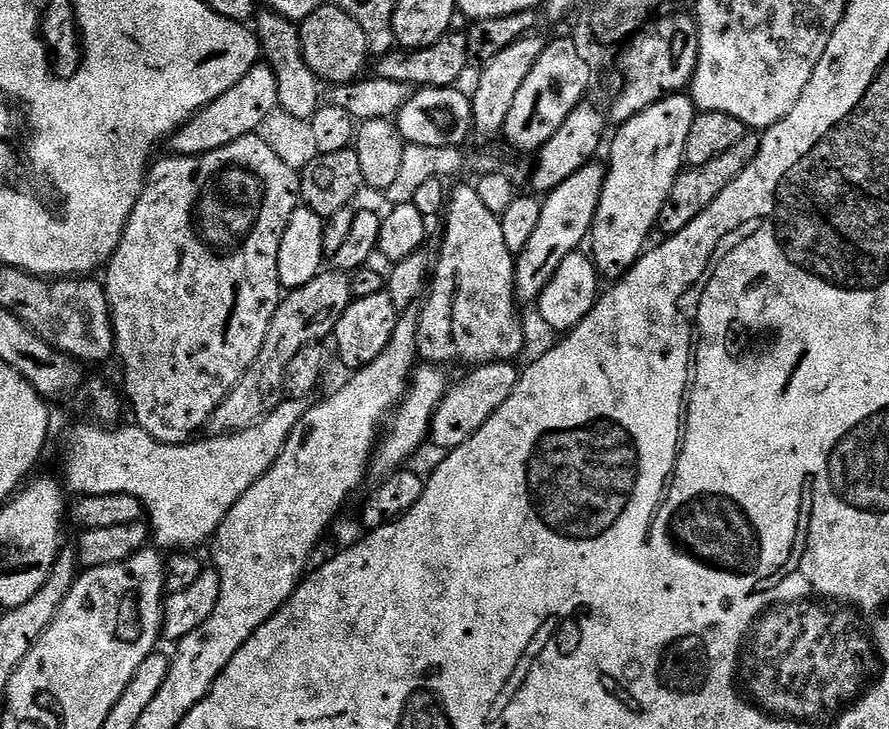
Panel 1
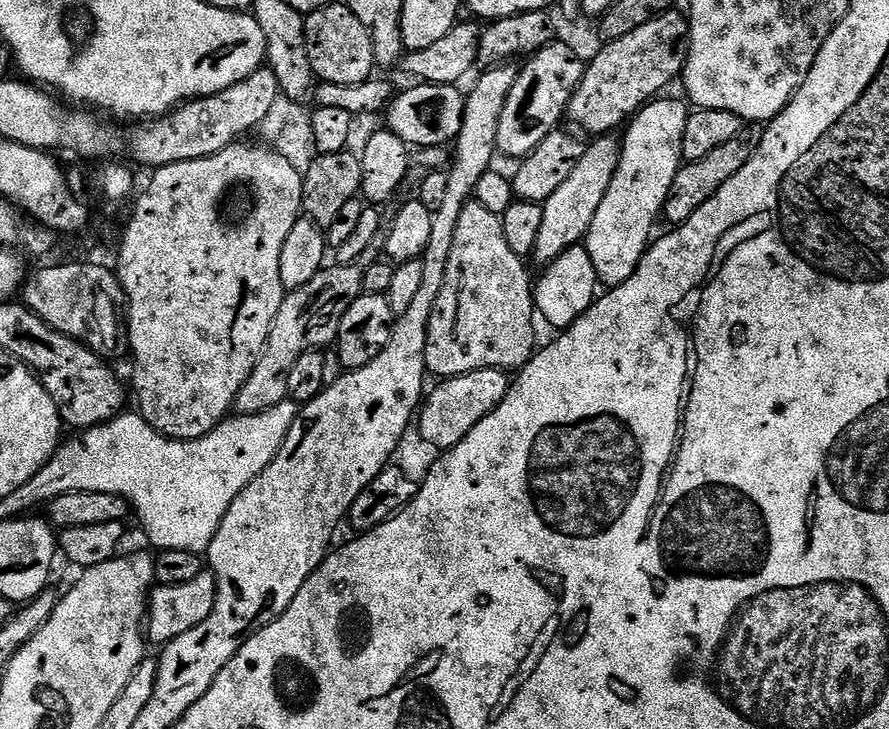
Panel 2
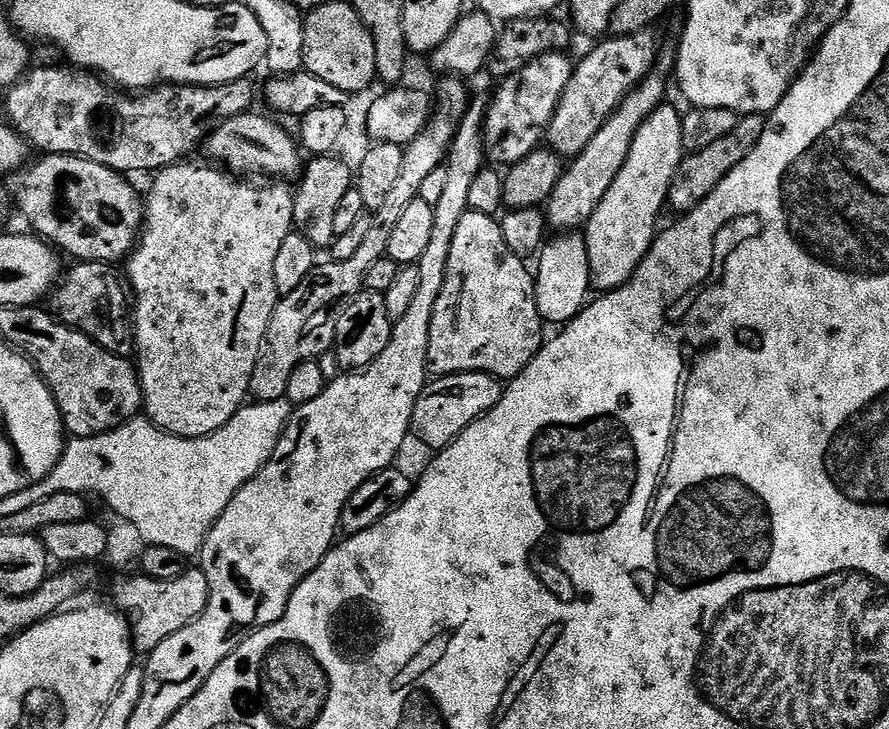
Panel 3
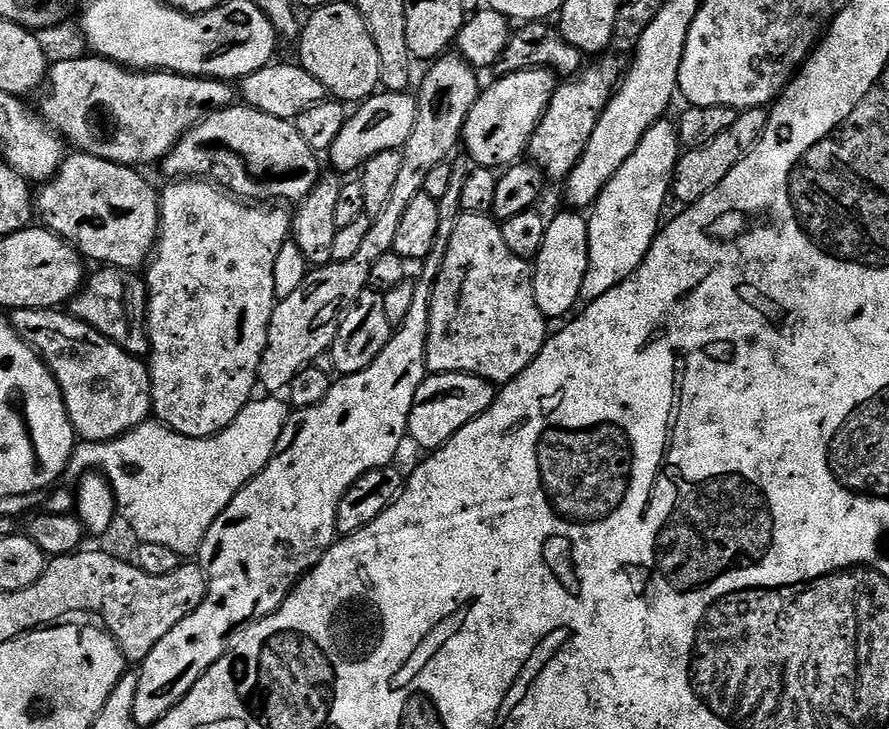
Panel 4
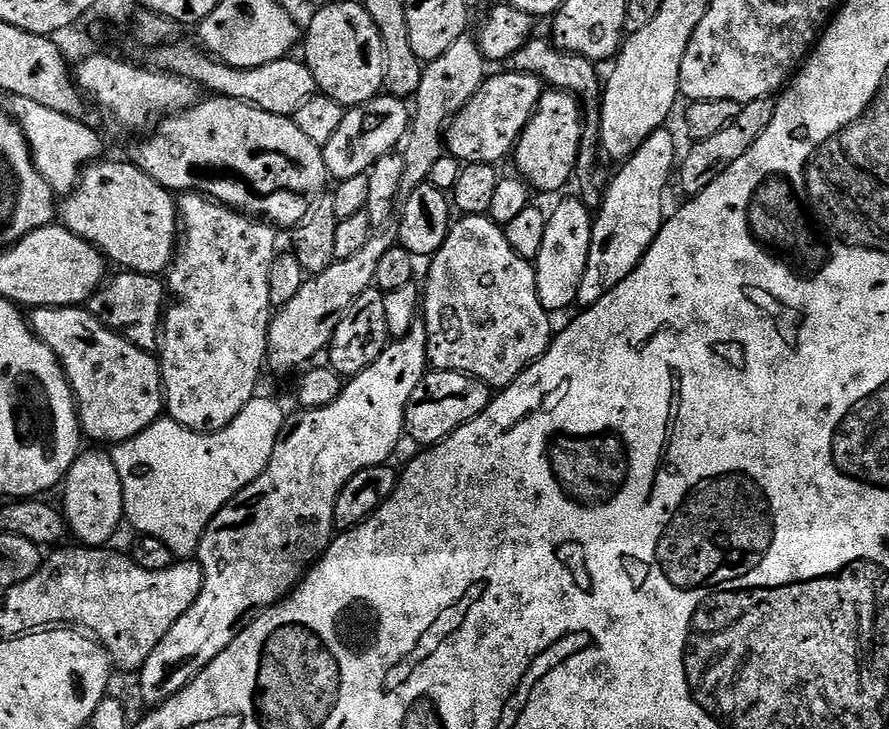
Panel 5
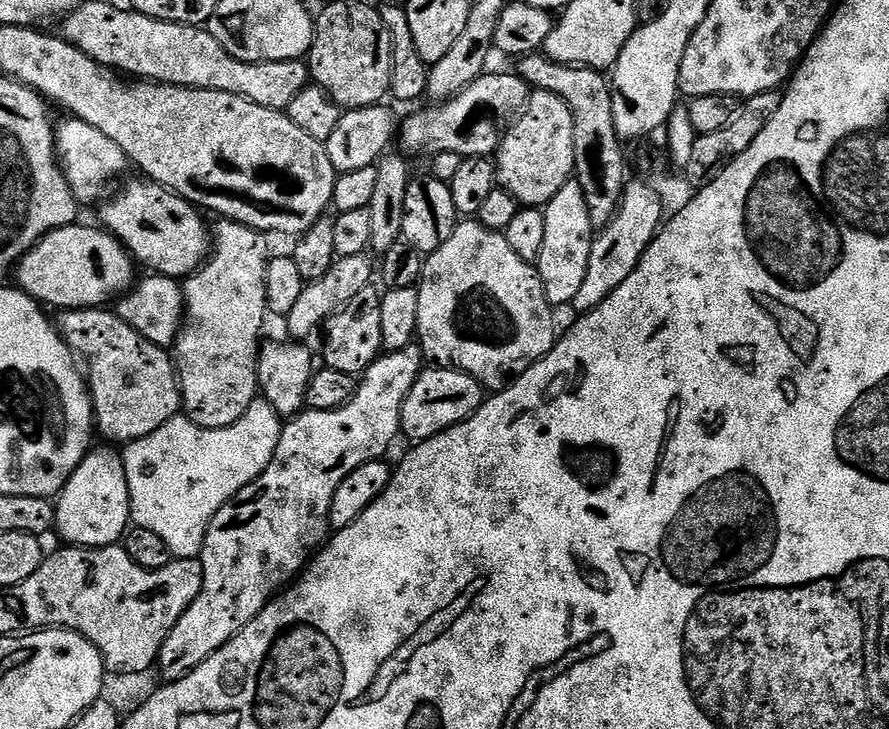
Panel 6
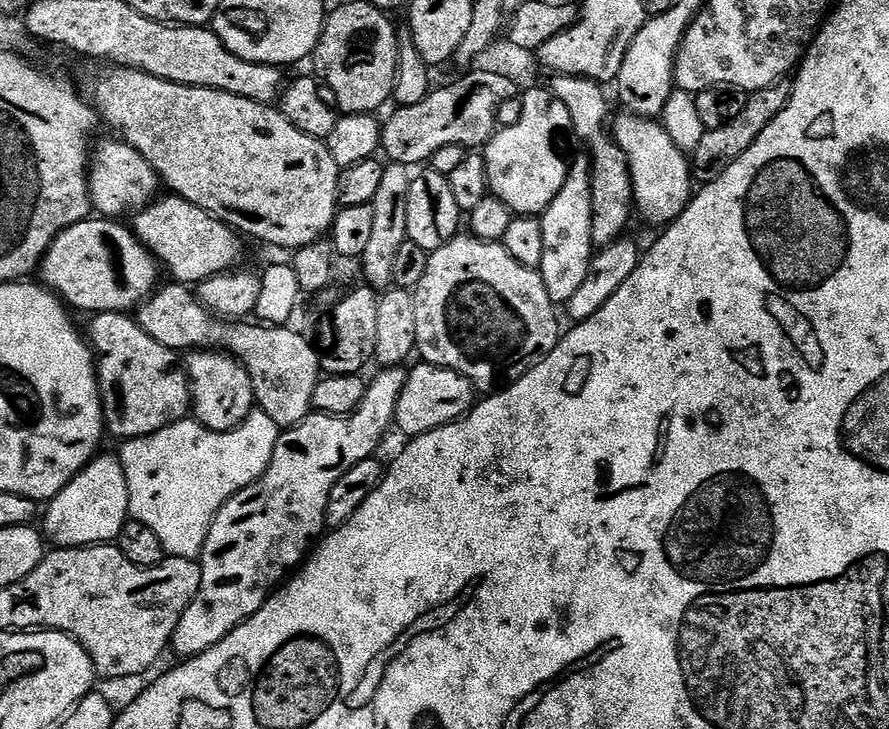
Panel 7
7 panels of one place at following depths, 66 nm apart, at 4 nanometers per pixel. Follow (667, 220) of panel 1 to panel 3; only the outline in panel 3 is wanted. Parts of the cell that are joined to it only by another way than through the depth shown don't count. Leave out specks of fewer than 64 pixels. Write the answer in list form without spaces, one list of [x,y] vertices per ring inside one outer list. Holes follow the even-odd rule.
[[[763,115],[740,116],[738,126],[734,126],[734,130],[730,130],[730,134],[726,134],[719,142],[706,146],[706,150],[687,153],[672,179],[667,207],[673,208],[676,214],[692,212],[707,196],[714,194],[718,182],[722,182],[722,178],[726,178],[726,174],[730,174],[730,170],[734,170],[734,166],[738,166],[738,162],[742,162],[742,158],[746,158],[746,154],[750,154],[754,146],[758,146],[764,122]]]

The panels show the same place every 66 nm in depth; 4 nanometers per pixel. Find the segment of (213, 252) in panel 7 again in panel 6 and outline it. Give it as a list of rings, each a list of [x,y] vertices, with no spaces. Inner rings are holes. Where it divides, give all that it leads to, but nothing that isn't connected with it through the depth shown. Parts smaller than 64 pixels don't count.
[[[147,178],[139,179],[130,181],[117,196],[109,195],[103,201],[99,223],[120,241],[139,267],[141,264],[149,273],[183,281],[209,259],[209,225],[207,228],[200,218],[201,209],[178,193]]]

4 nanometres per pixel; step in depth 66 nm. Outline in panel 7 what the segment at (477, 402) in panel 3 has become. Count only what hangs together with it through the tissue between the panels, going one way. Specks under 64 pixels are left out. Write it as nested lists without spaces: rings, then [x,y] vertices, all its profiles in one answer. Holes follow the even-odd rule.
[[[420,362],[417,365],[416,369],[408,372],[406,382],[402,386],[394,421],[395,427],[400,427],[408,438],[438,430],[450,422],[459,420],[471,410],[474,403],[472,383],[462,374],[433,364]]]

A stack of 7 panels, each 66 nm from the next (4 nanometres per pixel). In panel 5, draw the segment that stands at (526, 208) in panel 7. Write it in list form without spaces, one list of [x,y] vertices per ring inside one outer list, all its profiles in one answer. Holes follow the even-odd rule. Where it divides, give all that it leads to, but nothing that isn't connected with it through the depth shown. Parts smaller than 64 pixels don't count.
[[[541,91],[536,112],[525,126],[514,149],[515,171],[535,191],[537,188],[540,192],[556,192],[559,188],[566,187],[568,179],[573,179],[583,136],[584,118],[580,101],[569,92]]]

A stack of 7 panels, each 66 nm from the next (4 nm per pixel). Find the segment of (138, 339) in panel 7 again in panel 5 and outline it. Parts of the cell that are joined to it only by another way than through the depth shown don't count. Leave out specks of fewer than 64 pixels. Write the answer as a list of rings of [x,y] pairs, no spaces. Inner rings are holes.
[[[87,307],[74,308],[34,308],[30,312],[32,333],[46,342],[58,358],[72,392],[76,396],[76,411],[80,413],[80,430],[100,446],[115,446],[133,440],[142,430],[146,430],[154,421],[165,415],[164,383],[160,373],[159,359],[152,352],[138,350],[124,336],[110,330],[101,320],[94,318]]]

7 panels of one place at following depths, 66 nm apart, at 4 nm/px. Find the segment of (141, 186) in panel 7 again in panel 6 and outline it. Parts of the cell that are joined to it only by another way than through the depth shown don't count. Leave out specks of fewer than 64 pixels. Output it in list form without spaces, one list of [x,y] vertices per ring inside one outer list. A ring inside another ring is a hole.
[[[64,118],[61,124],[59,121],[55,125],[54,135],[58,163],[66,182],[72,187],[72,192],[81,205],[92,204],[96,199],[99,201],[109,191],[108,183],[118,179],[130,168],[126,154],[122,154],[122,146],[118,146],[114,138],[106,138],[102,130],[94,130],[94,126],[90,126],[85,120]]]

